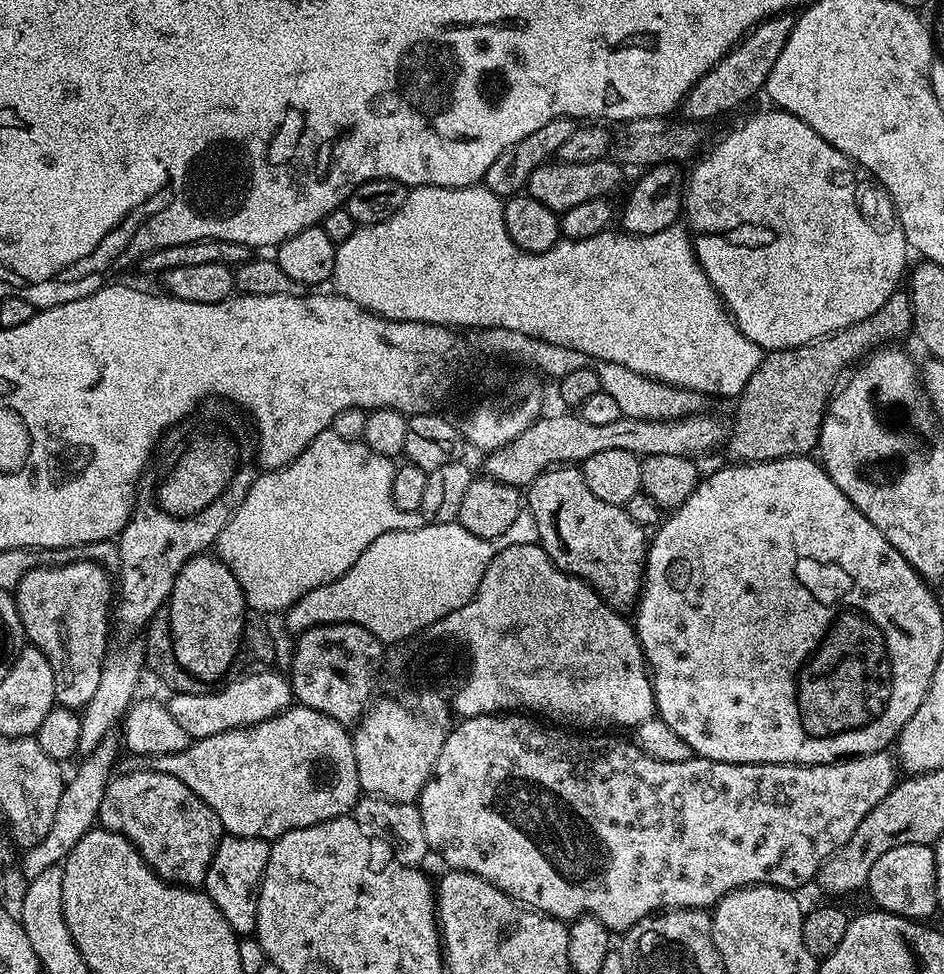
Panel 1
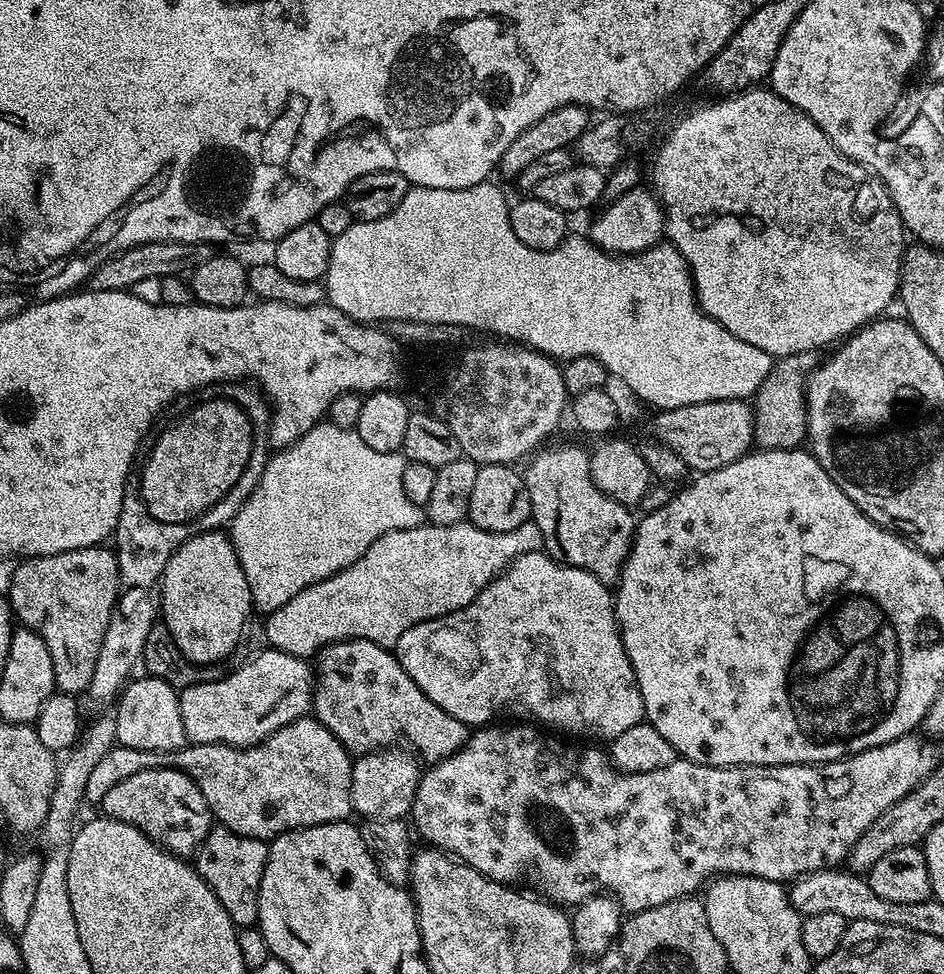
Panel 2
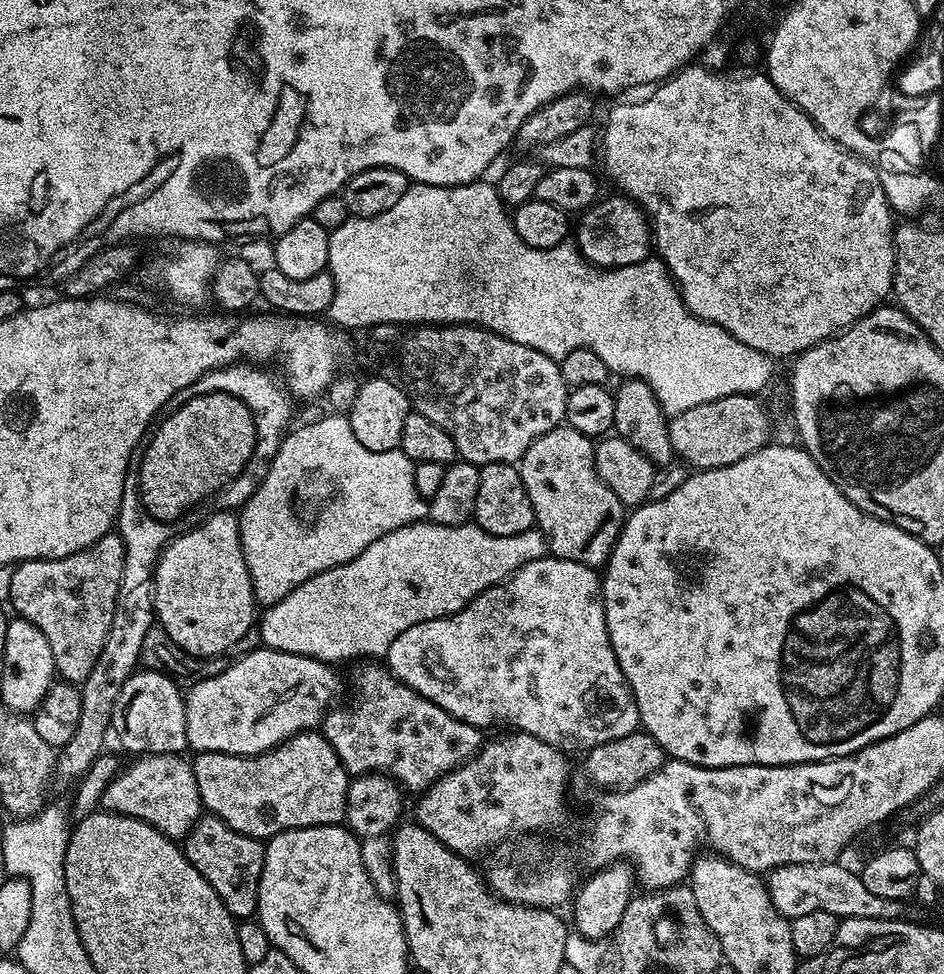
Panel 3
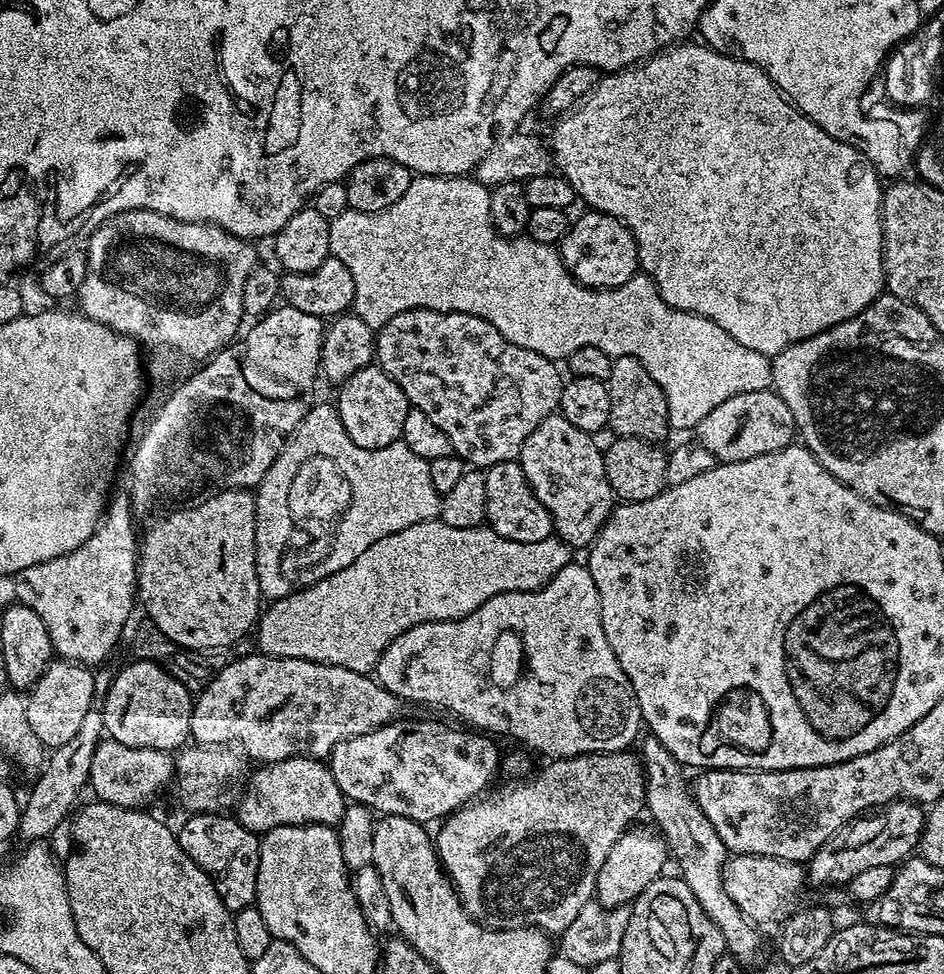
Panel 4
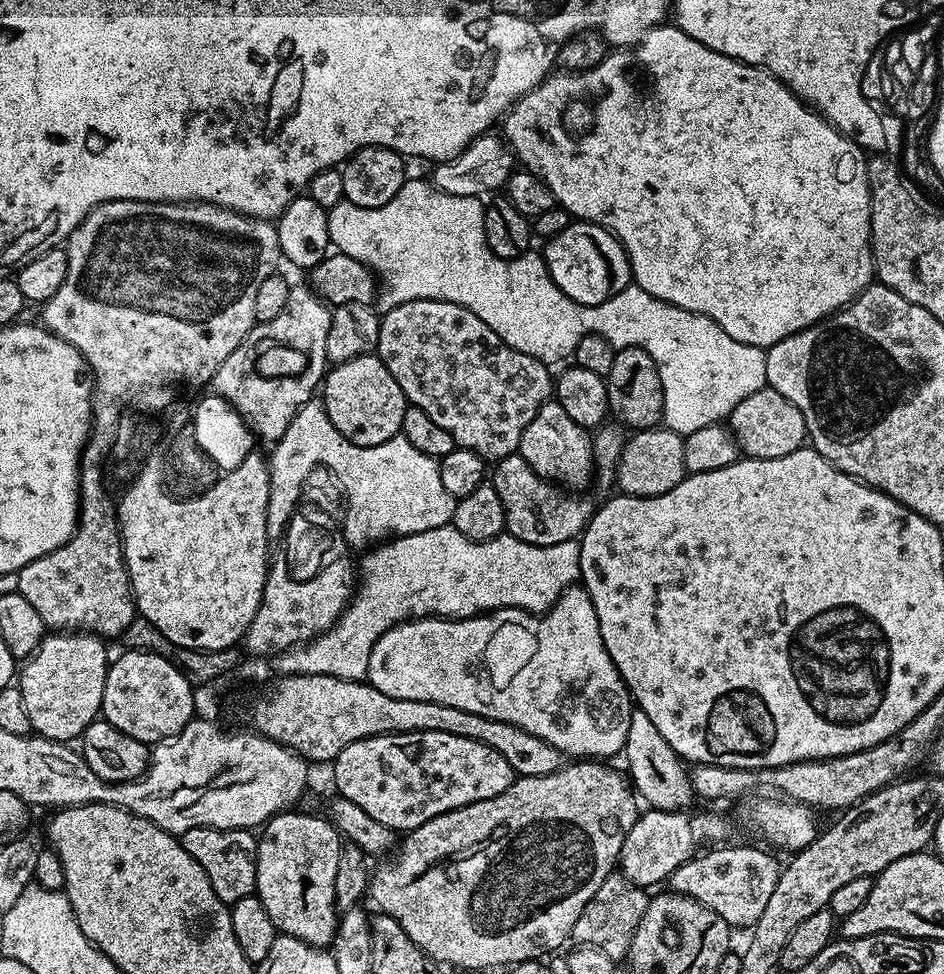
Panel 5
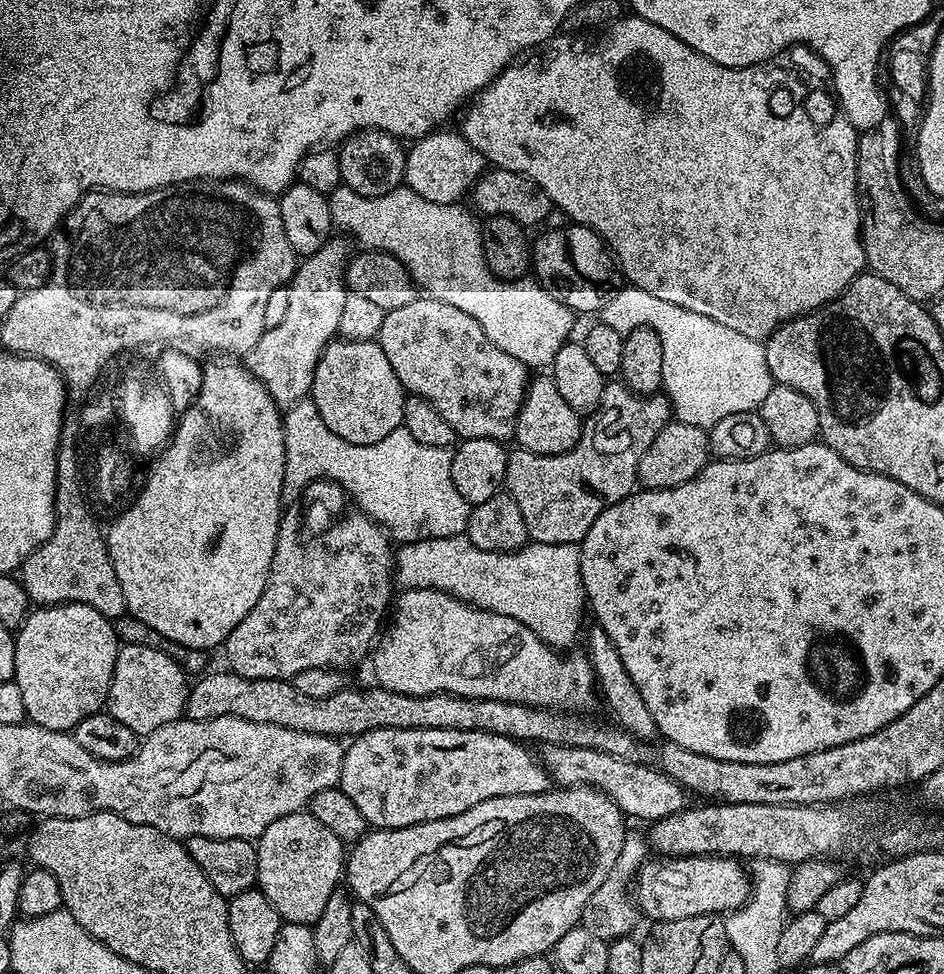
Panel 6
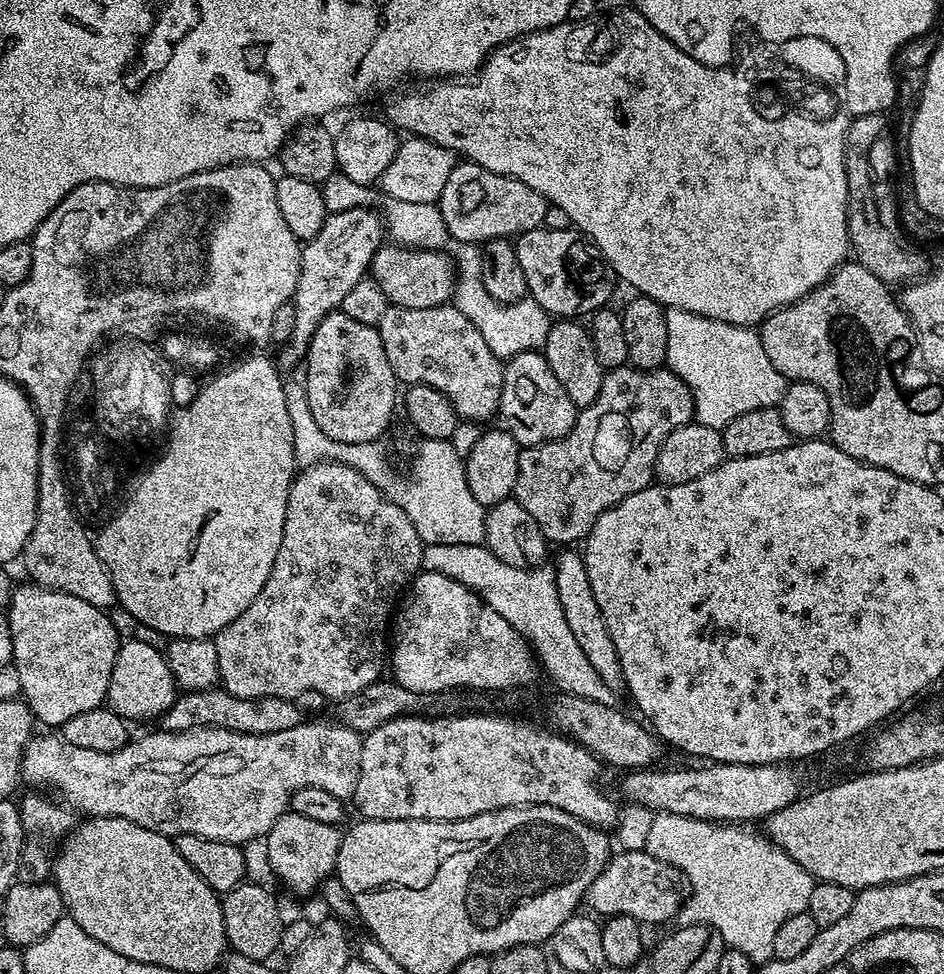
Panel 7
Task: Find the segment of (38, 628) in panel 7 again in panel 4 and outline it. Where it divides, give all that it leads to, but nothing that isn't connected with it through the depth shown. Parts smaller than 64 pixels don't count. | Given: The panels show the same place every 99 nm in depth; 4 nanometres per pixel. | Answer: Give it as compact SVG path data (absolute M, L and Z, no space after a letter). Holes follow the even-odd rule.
M61 658L53 659L42 678L38 678L38 682L26 696L26 719L30 721L34 735L38 737L38 742L44 744L45 749L55 750L66 746L66 742L70 742L70 738L78 734L82 718L86 718L86 710L93 708L97 699L95 681L91 667Z

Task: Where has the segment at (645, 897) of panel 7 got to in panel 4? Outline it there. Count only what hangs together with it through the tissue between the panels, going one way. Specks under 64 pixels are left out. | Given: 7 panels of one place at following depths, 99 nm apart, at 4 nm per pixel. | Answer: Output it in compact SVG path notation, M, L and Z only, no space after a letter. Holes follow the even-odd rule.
M733 855L724 866L722 879L726 894L730 894L734 906L742 910L745 920L757 925L768 924L775 916L783 917L797 903L796 895L806 885L806 868L795 860Z

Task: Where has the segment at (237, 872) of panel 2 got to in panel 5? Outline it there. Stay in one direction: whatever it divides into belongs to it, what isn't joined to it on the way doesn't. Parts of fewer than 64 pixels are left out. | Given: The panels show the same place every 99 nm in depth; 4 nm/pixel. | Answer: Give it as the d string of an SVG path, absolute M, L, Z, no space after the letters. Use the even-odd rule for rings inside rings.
M198 826L194 830L186 830L179 841L186 854L190 854L190 858L194 858L202 870L206 870L206 878L210 878L214 894L218 894L224 904L231 906L238 902L238 898L255 893L257 837L249 829L218 830L210 826Z

